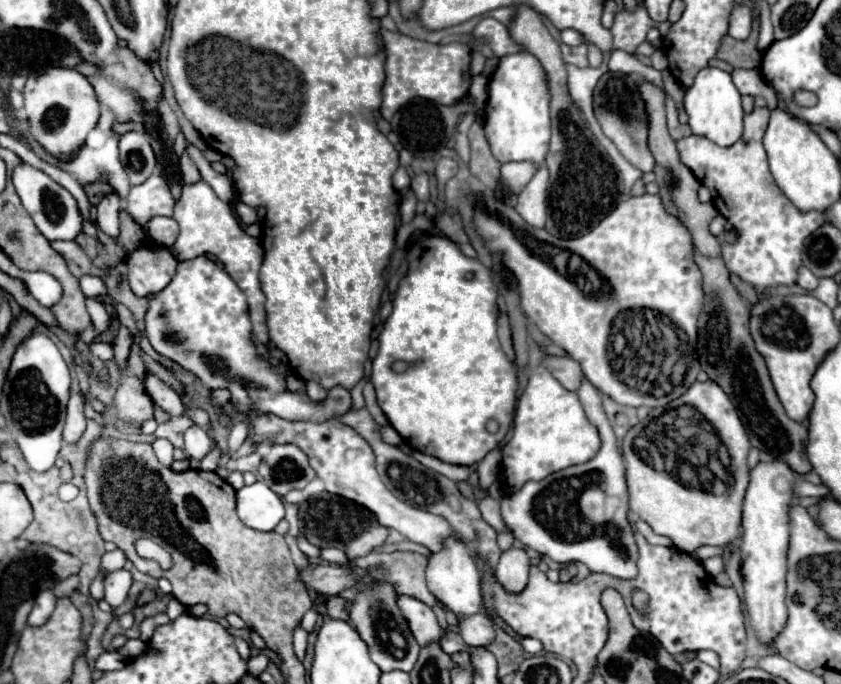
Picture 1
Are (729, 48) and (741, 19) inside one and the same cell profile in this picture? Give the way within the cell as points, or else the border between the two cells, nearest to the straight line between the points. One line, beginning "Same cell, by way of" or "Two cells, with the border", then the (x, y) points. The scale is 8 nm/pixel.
Two cells, with the border (727, 35), (736, 40), (746, 40), (750, 35), (755, 15)

